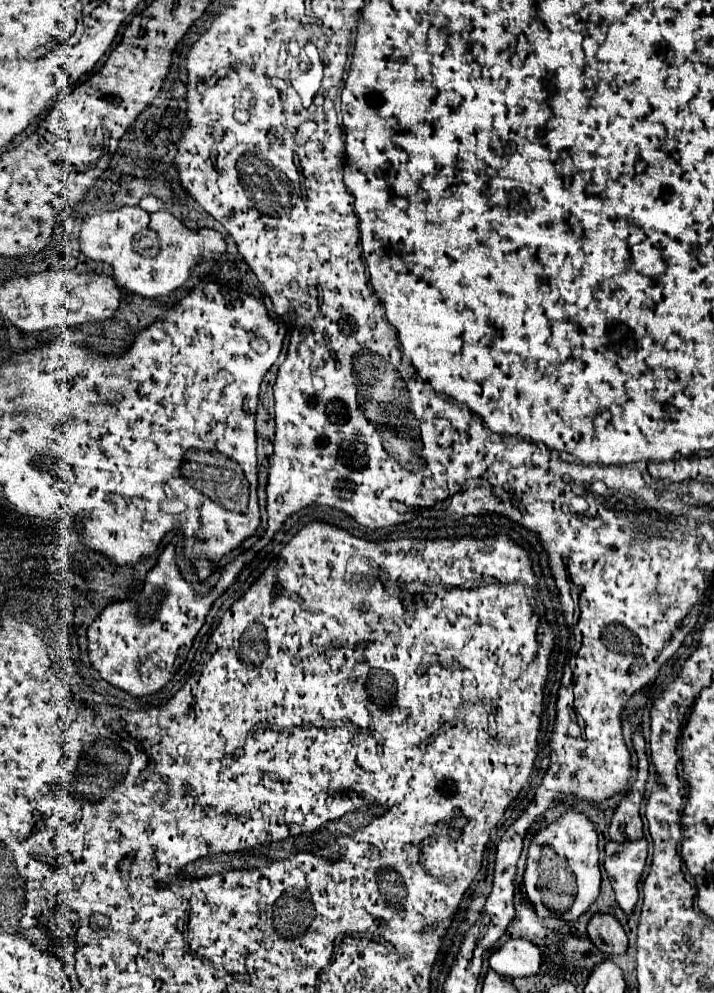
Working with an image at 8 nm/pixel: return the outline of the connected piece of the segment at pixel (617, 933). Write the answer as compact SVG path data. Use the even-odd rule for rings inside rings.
M595 913L587 925L589 939L597 949L609 955L619 955L627 951L627 935L621 923L609 913Z

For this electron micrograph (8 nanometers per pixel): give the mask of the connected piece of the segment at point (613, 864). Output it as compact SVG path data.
M609 841L605 845L605 871L619 907L631 915L639 897L639 879L647 861L647 841Z

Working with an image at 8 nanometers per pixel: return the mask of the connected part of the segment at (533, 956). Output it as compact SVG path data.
M511 937L491 953L489 967L501 977L535 975L541 969L541 953L531 941L523 937Z

